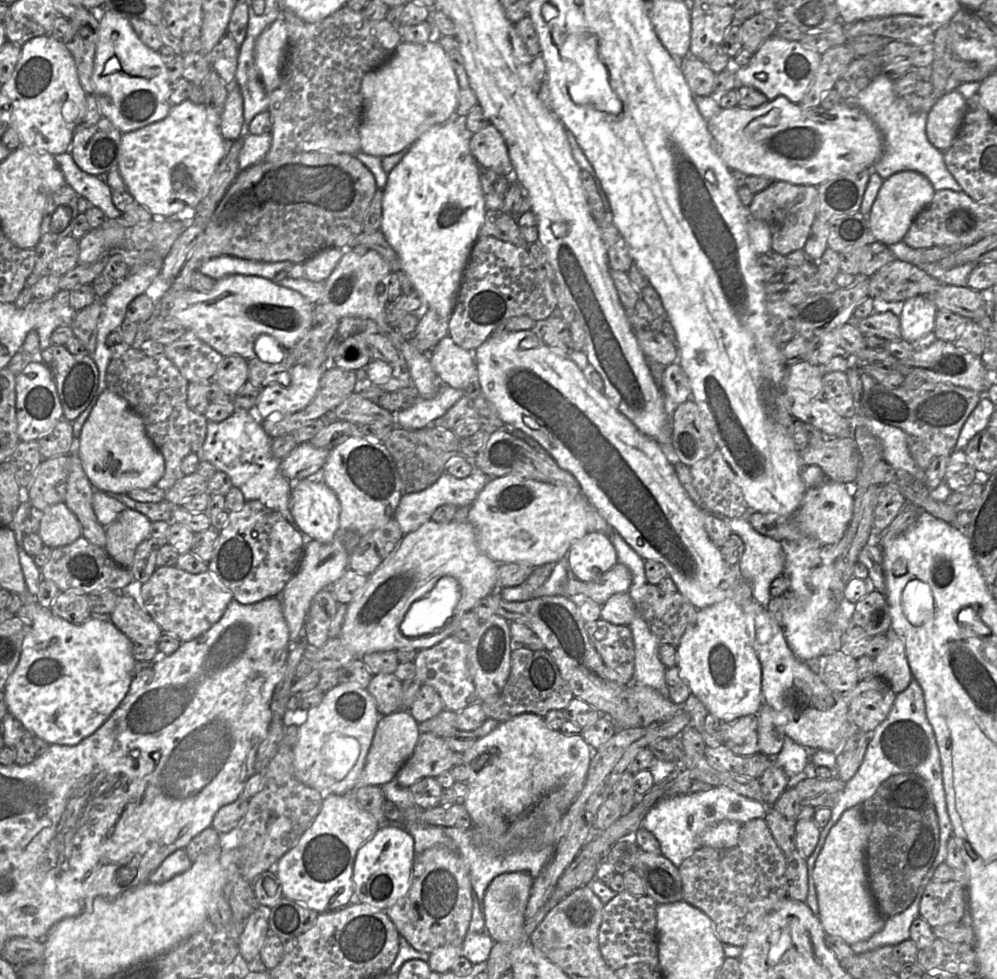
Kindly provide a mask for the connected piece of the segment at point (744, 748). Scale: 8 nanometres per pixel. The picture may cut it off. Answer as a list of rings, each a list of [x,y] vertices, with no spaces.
[[[754,714],[739,717],[731,722],[720,723],[723,744],[740,756],[759,752],[757,716]]]

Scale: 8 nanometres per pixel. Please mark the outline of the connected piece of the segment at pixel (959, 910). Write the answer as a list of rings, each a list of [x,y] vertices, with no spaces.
[[[931,880],[926,886],[919,905],[919,917],[931,928],[949,923],[959,923],[964,915],[964,889],[955,880],[935,882]]]

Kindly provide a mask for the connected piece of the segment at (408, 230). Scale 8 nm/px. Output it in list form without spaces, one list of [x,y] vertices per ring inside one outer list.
[[[453,117],[447,122],[432,126],[407,149],[401,161],[388,173],[387,184],[383,189],[383,215],[380,230],[398,254],[401,261],[401,271],[407,275],[413,285],[413,289],[422,298],[423,304],[446,318],[450,318],[454,309],[463,273],[468,263],[471,250],[479,238],[479,230],[484,223],[486,213],[484,194],[480,182],[481,169],[470,149],[470,135],[472,134],[466,127],[465,129],[459,128],[459,125],[453,122]]]

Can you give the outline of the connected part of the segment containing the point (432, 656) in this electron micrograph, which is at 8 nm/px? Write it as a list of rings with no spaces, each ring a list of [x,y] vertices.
[[[450,635],[431,648],[418,651],[413,661],[415,674],[421,683],[433,687],[440,695],[445,709],[449,711],[459,712],[479,701],[470,674],[468,652],[469,643]]]

